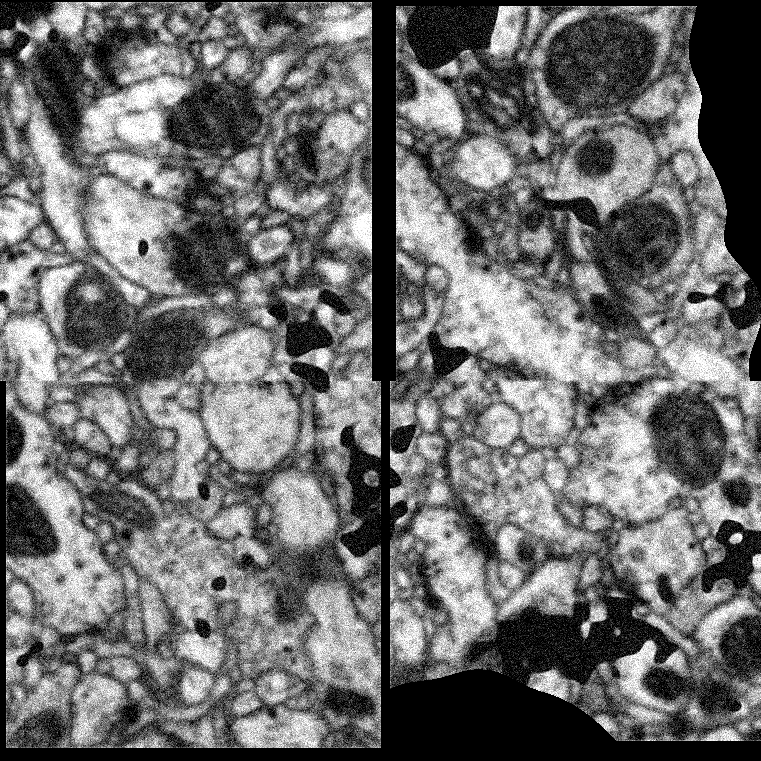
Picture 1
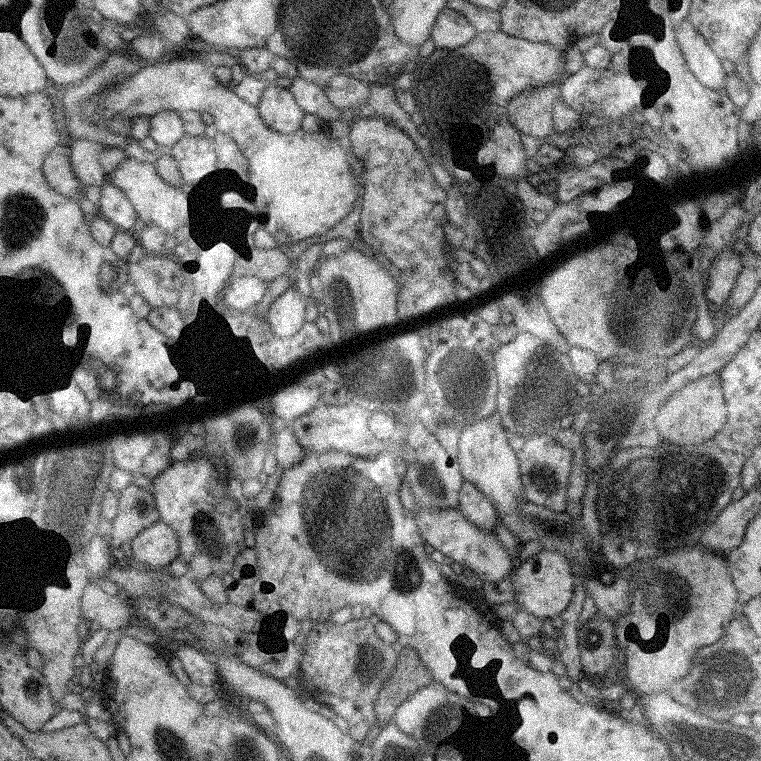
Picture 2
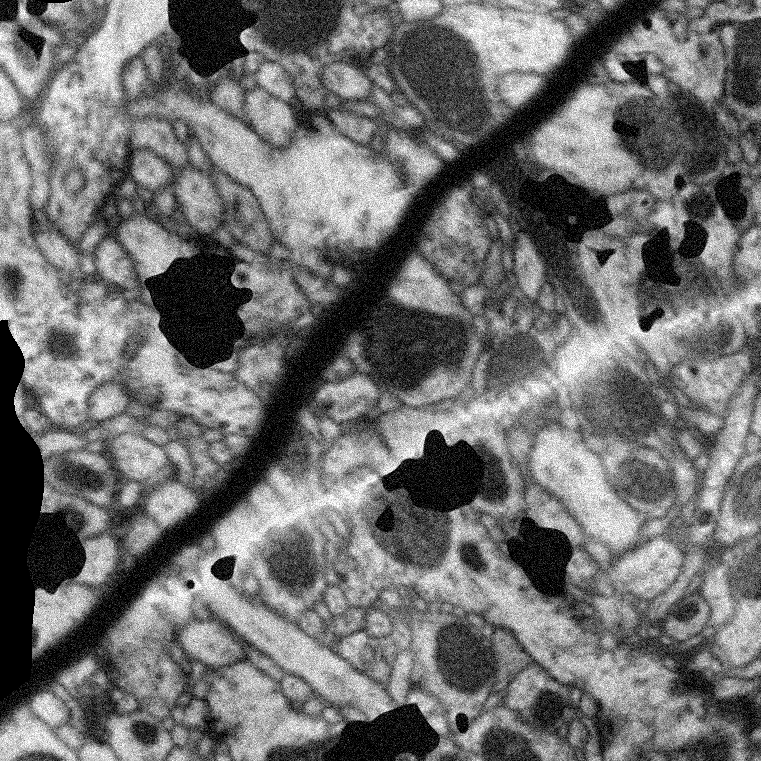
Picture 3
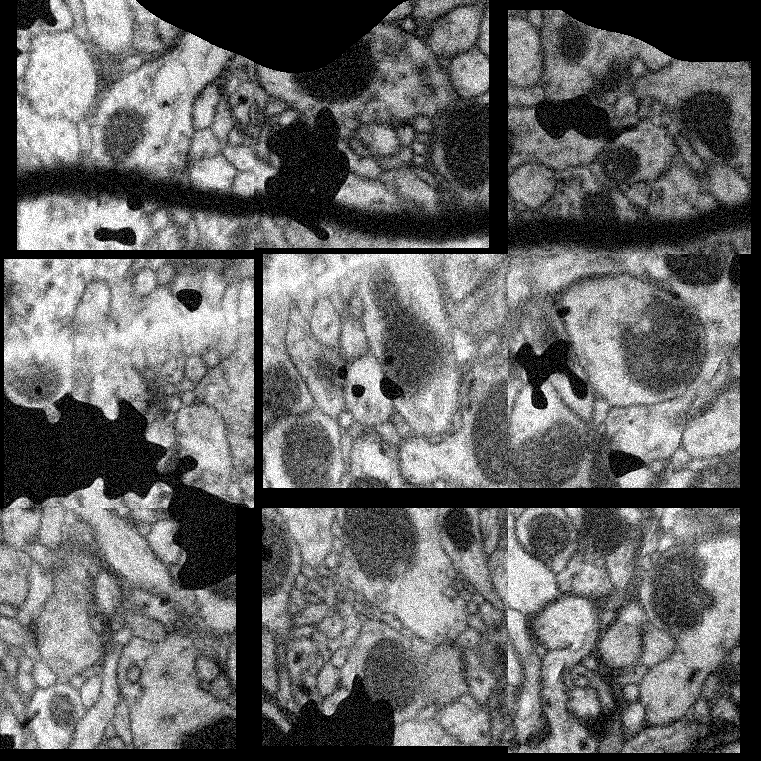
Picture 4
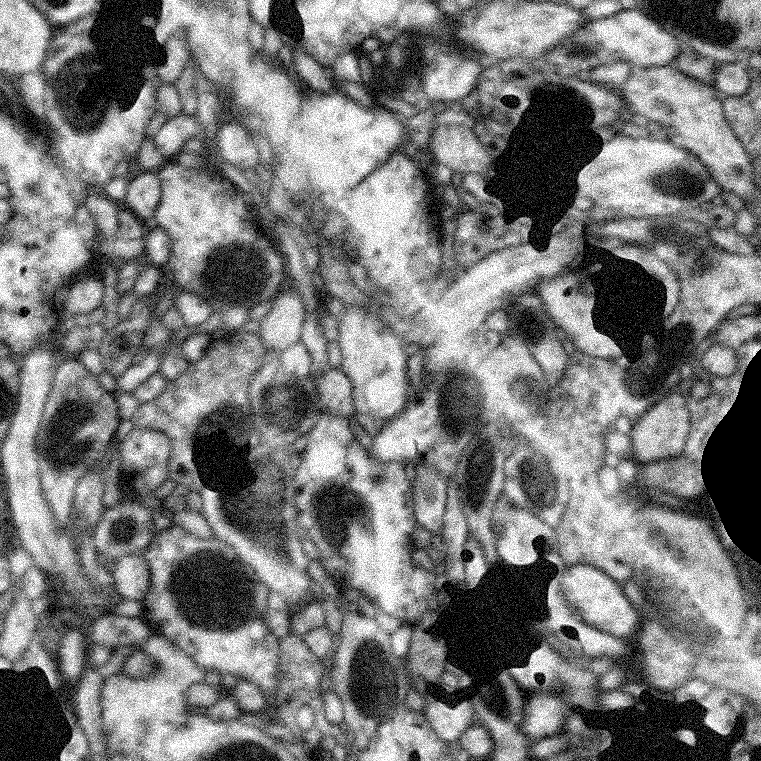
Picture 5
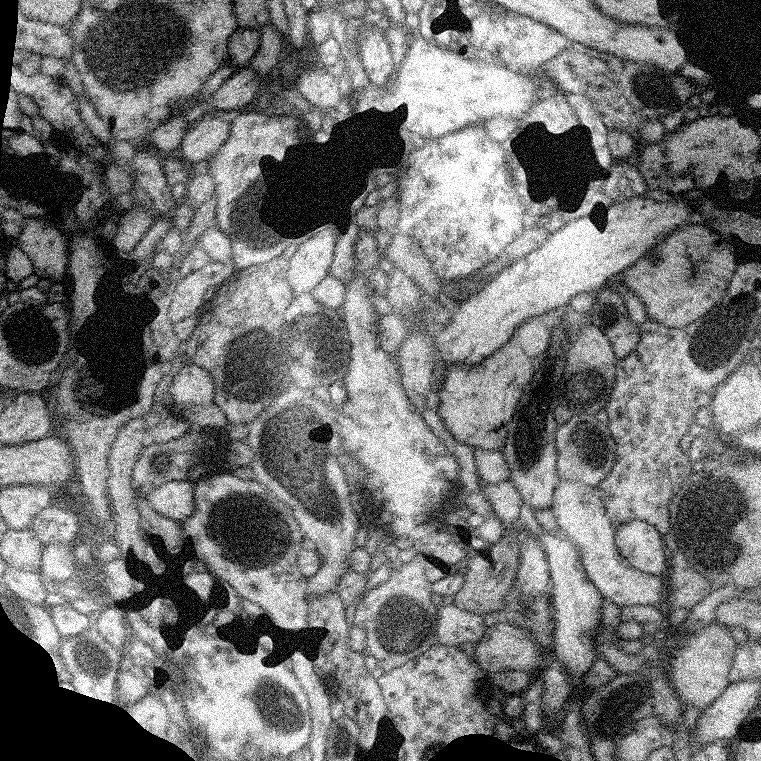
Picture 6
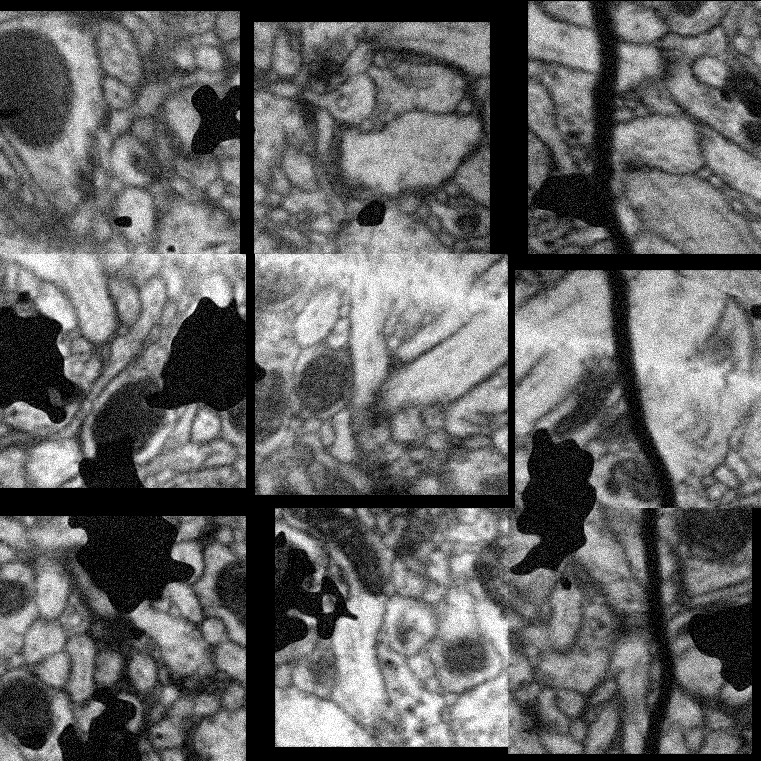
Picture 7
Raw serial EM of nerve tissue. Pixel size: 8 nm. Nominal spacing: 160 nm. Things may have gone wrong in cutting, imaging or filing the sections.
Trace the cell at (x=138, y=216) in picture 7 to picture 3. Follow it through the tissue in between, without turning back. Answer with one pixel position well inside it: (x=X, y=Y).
(x=113, y=263)

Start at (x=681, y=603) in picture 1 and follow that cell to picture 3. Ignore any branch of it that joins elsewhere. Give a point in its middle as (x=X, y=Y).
(x=511, y=658)

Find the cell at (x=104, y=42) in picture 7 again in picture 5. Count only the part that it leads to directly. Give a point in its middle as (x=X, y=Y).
(x=175, y=57)

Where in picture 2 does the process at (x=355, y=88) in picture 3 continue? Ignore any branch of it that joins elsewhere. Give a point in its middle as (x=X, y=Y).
(x=344, y=92)

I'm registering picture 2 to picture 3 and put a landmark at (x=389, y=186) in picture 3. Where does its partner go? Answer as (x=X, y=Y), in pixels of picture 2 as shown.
(x=366, y=182)

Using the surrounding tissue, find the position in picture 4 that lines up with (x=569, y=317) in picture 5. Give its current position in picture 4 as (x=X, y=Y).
(x=600, y=360)

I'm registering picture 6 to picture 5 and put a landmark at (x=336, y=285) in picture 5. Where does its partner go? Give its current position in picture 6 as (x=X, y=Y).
(x=381, y=218)

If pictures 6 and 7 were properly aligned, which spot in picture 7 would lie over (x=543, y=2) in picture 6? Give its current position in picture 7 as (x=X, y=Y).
(x=453, y=41)

